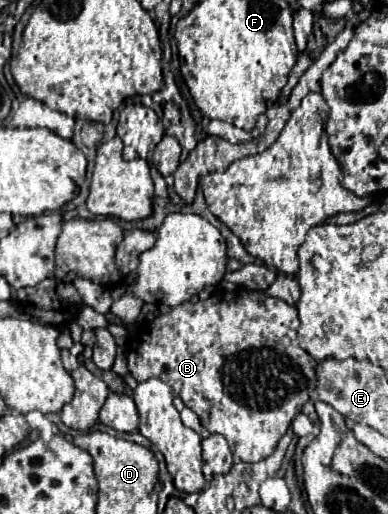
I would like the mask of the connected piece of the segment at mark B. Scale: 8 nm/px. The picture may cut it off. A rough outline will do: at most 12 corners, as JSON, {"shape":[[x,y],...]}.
{"shape":[[238,286],[130,348],[228,440],[276,450],[316,388],[294,306]]}

